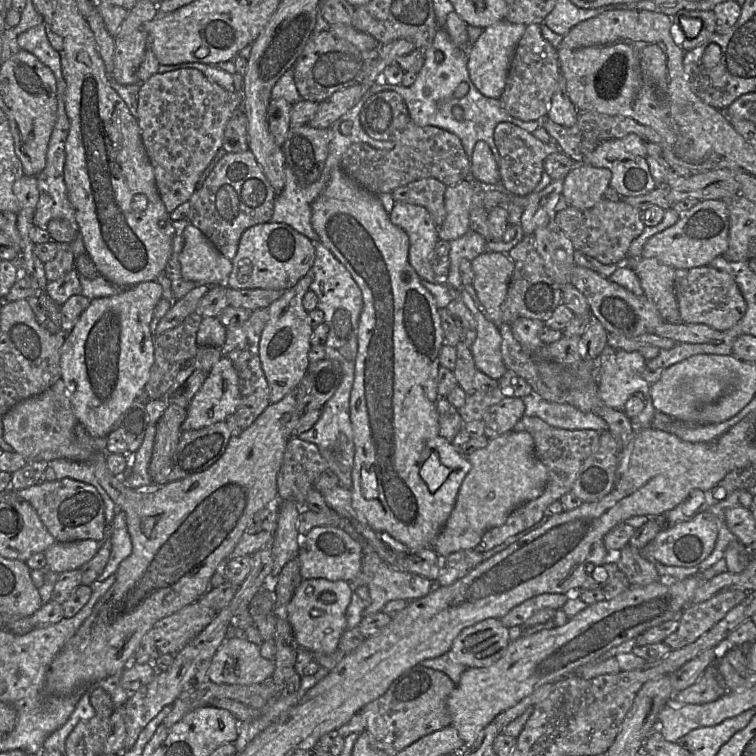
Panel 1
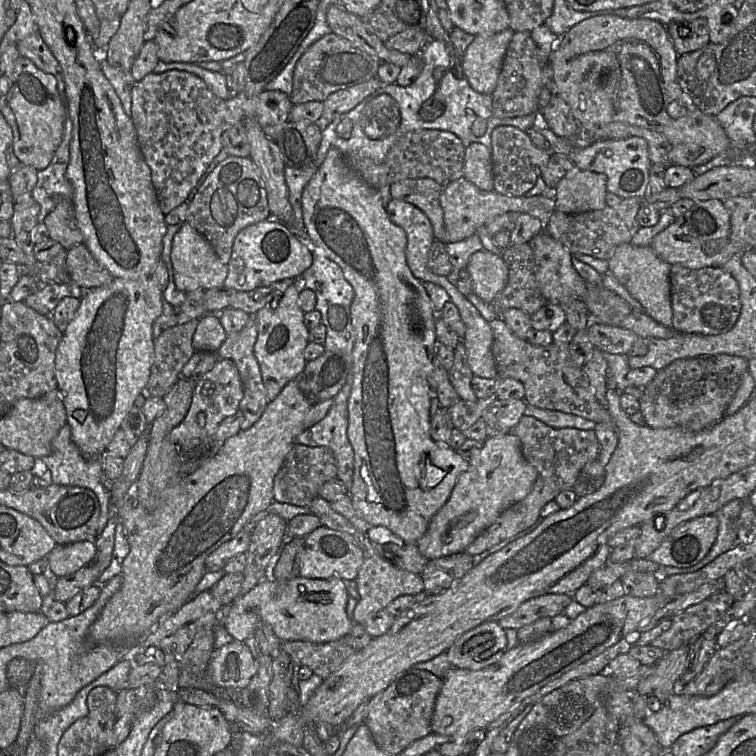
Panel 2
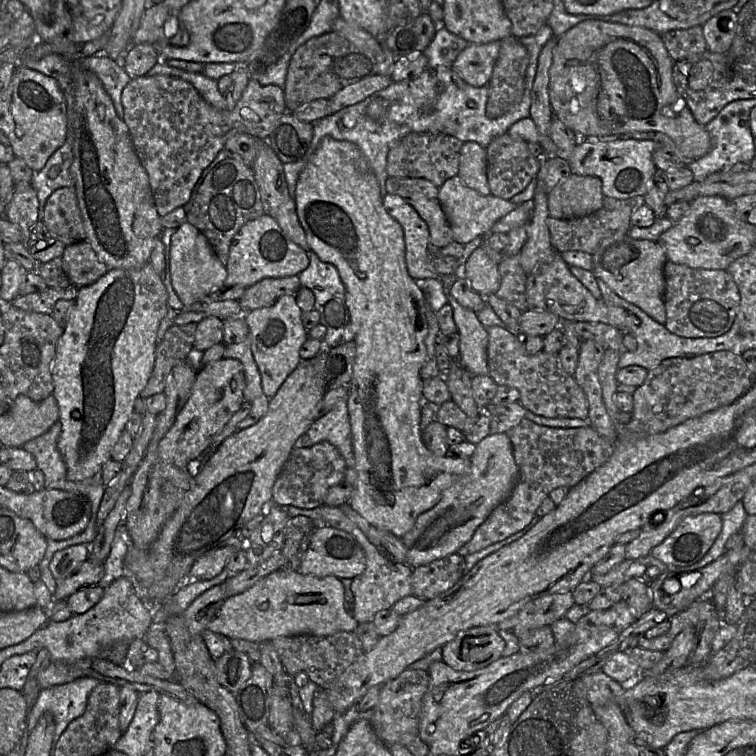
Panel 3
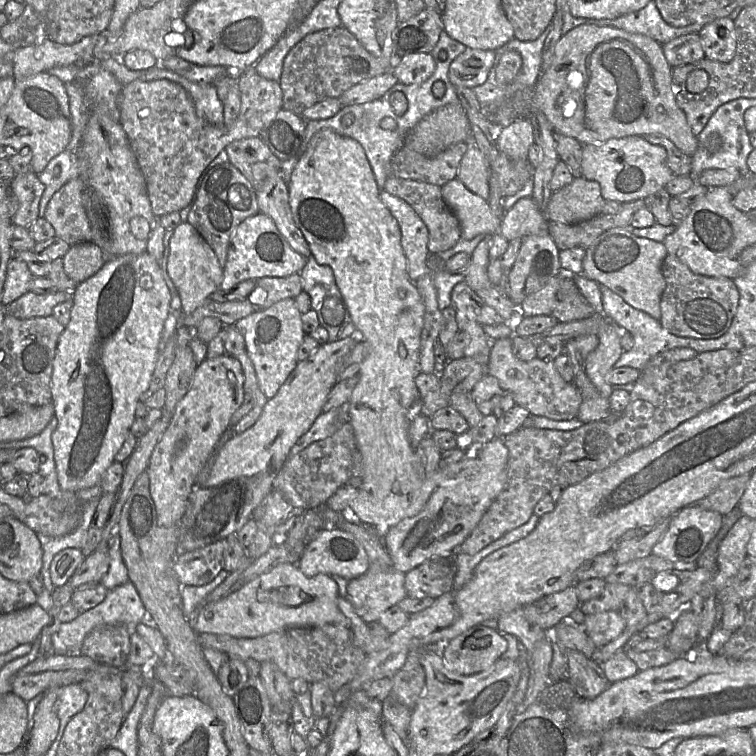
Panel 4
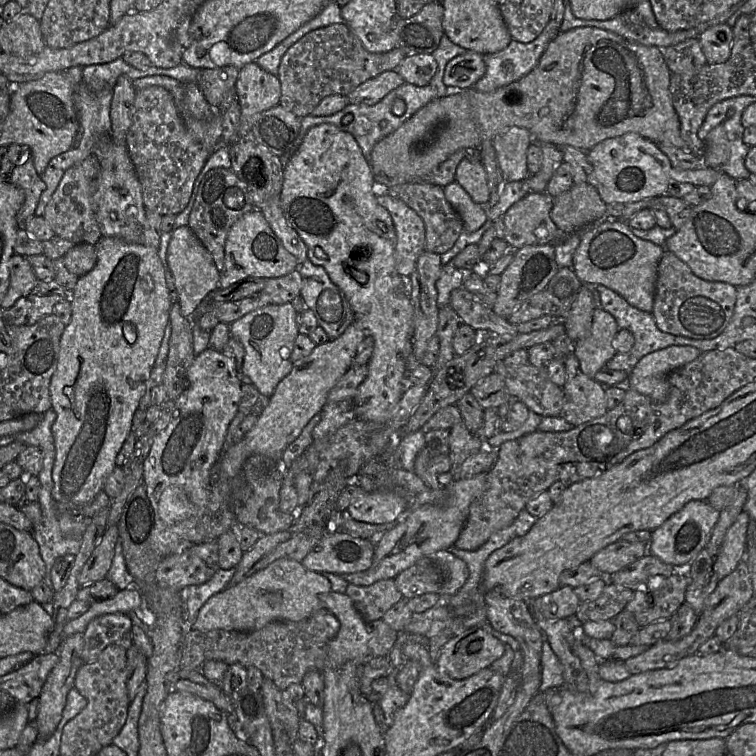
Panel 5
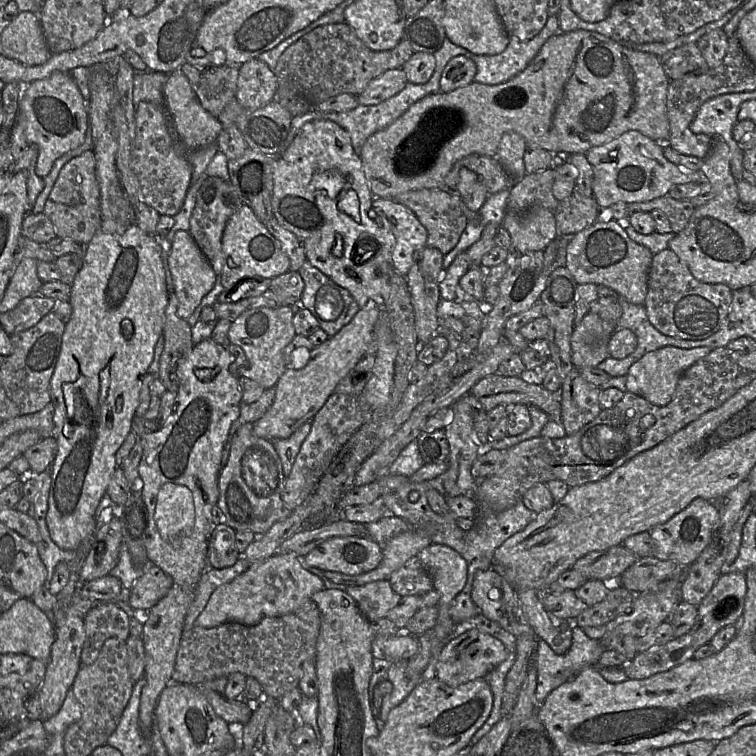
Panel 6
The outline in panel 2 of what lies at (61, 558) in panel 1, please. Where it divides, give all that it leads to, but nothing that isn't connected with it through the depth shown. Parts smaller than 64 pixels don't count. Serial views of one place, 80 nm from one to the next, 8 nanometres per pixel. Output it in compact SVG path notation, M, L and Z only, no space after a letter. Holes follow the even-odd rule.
M77 541L56 545L47 555L46 562L57 577L67 576L87 565L96 552L95 541Z

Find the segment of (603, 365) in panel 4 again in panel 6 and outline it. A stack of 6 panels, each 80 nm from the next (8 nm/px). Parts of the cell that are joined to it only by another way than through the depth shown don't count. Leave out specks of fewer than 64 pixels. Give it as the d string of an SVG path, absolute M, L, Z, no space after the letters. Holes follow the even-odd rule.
M593 312L587 313L574 326L571 335L572 363L574 368L597 368L609 356L608 336L603 329L602 320Z

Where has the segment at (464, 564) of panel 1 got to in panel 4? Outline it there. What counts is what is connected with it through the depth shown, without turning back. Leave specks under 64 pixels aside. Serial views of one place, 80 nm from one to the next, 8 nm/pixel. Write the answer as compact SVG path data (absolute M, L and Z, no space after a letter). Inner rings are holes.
M453 556L434 557L405 573L408 597L437 597L453 588L457 566Z

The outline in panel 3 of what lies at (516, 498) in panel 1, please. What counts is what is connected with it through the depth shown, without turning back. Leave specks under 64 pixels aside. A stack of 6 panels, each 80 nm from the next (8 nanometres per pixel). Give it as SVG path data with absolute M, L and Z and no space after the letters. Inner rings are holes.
M507 433L488 435L476 445L470 460L469 473L445 489L439 502L420 514L413 528L401 538L407 549L406 564L412 569L456 553L518 482L519 469Z

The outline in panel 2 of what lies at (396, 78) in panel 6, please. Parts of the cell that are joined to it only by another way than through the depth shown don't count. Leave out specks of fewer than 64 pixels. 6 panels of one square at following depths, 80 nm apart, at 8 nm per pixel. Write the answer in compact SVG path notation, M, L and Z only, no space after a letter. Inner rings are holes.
M374 77L361 84L330 94L323 101L323 113L320 123L328 124L339 115L350 111L382 85L384 85L383 82L378 77Z

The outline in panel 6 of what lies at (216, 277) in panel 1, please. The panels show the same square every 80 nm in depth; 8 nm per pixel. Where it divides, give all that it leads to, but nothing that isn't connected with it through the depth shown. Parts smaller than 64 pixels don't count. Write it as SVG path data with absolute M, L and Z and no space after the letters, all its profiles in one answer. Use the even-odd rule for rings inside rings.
M179 230L175 233L168 254L168 263L174 293L178 300L177 314L180 318L187 320L199 305L201 299L213 288L217 276L189 231Z

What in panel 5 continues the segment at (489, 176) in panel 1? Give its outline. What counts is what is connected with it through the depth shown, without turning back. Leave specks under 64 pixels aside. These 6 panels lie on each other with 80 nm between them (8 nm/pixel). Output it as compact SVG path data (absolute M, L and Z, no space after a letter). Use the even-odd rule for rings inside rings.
M462 159L456 169L456 181L475 203L484 206L489 200L487 173L481 161Z

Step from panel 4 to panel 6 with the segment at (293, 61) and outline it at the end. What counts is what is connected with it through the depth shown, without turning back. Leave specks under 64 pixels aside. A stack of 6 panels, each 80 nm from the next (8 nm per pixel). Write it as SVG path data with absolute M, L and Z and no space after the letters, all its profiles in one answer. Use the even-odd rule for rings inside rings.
M345 22L314 28L288 46L274 68L280 92L294 86L315 104L339 94L359 95L368 83L390 69L402 68L413 55L409 43L401 40L394 48L374 51L366 47Z

